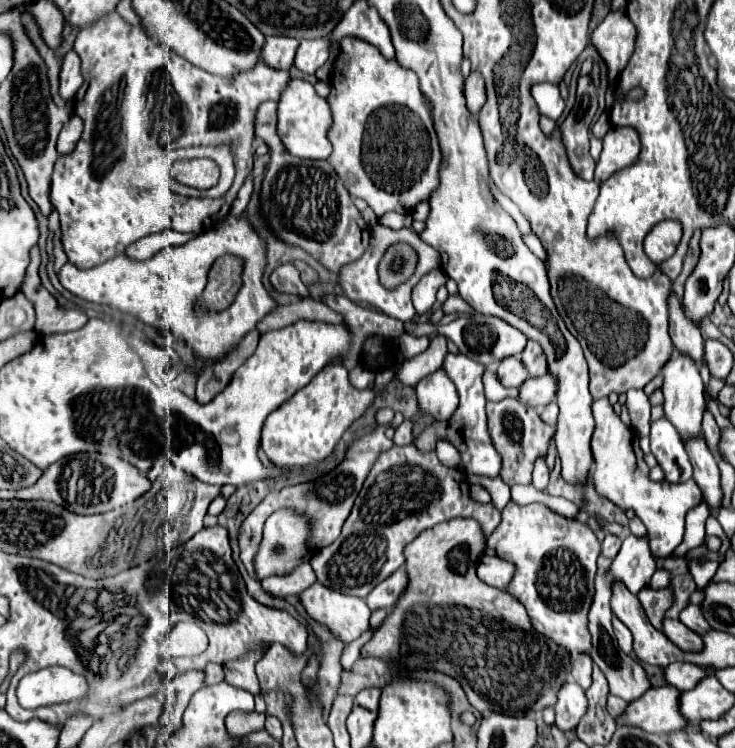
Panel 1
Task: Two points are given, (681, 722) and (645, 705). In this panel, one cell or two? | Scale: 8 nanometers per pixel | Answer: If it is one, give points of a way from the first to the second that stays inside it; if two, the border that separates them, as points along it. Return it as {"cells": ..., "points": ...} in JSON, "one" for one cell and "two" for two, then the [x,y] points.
{"cells":"one","points":[[663,711]]}

